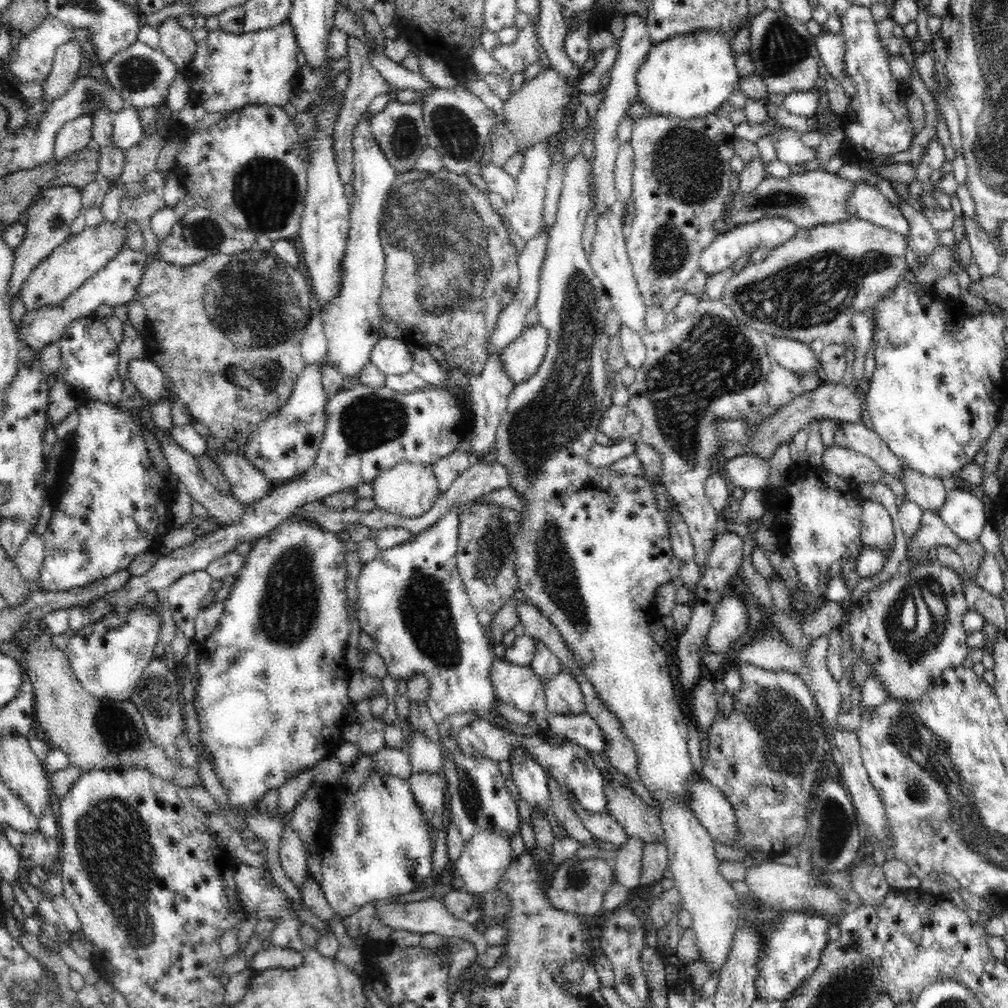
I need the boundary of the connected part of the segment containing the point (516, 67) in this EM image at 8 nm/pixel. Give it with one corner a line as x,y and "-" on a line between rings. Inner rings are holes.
532,18
525,28
521,28
518,39
513,44
502,44
492,50
491,55
508,72
522,73
524,70
538,62
538,46
540,38
537,36
537,18

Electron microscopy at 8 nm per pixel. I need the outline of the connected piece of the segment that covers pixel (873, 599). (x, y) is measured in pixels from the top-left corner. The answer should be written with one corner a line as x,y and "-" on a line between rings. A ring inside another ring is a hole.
938,560
906,565
890,580
882,581
868,594
859,596
848,622
848,632
852,638
852,656
856,662
869,662
872,667
871,678
883,682
889,698
910,702
920,700
926,694
926,690
940,679
946,668
956,668
966,660
967,634
962,625
966,613
964,581
954,569
942,565

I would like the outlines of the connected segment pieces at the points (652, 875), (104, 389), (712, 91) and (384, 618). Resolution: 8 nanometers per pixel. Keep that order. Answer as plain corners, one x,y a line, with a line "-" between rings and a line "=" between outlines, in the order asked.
664,842
644,843
642,853
640,886
651,886
660,882
667,874
669,854
=
95,315
73,320
58,341
61,350
59,374
77,393
118,408
124,389
123,380
118,374
119,342
110,335
106,323
=
708,29
694,31
693,33
686,35
674,35
670,40
662,42
662,44
654,45
650,52
647,53
642,66
638,68
638,72
636,72
636,81
638,81
638,94
636,95
638,95
638,101
643,102
643,104
649,108
650,113
648,114
654,116
666,115
670,117
674,116
679,119
690,120
712,114
724,101
729,100
730,94
734,92
734,88
739,84
740,77
738,77
736,58
733,48
733,38
729,38
728,35
726,35
726,33
722,33
722,31
712,31
=
454,505
437,524
430,526
422,534
414,535
410,542
380,551
374,560
362,566
361,573
355,580
358,591
356,615
361,631
374,639
375,650
384,659
388,675
393,676
396,682
408,682
414,678
414,674
428,678
430,694
425,703
437,723
454,712
474,712
496,718
501,716
494,705
498,697
494,693
490,677
494,658
456,567
461,511
460,506

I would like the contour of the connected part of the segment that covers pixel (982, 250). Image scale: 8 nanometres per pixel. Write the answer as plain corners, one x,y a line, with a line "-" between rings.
962,216
962,221
966,237
972,245
973,259
979,267
981,276
994,275
1003,261
1002,256
996,251
994,243
990,243
990,237
982,231
978,220

